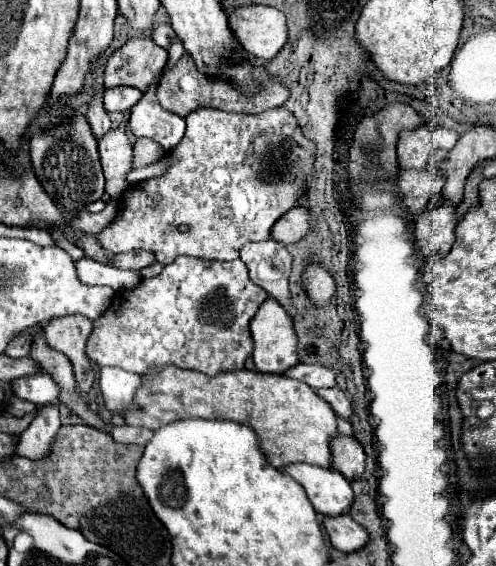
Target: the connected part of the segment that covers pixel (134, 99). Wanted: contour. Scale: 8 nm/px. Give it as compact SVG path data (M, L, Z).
M114 87L106 89L104 93L104 107L106 111L128 111L138 103L138 97L142 97L142 91L136 87Z

